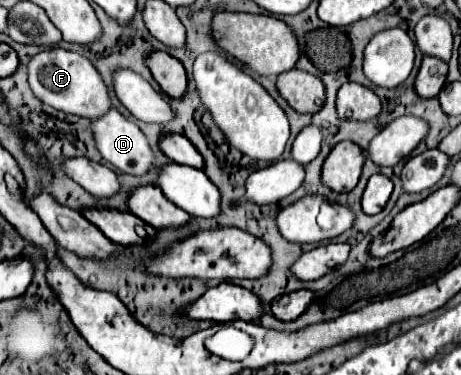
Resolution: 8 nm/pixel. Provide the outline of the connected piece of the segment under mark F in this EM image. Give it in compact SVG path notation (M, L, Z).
M52 47L34 55L28 63L28 83L32 93L40 101L64 113L96 119L112 107L108 99L108 89L104 81L100 79L100 73L94 69L94 65L86 57L74 51Z

